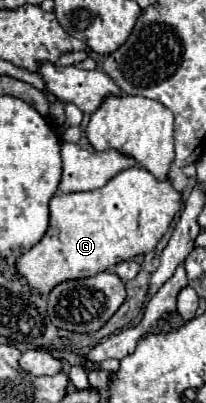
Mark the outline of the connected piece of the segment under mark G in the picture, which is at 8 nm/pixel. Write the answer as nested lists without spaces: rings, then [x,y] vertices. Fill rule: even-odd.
[[[140,166],[118,172],[98,190],[56,194],[50,200],[50,228],[34,248],[20,256],[16,268],[32,288],[48,294],[64,280],[88,278],[138,254],[152,252],[180,206],[182,194],[174,190],[170,178],[158,180]]]

